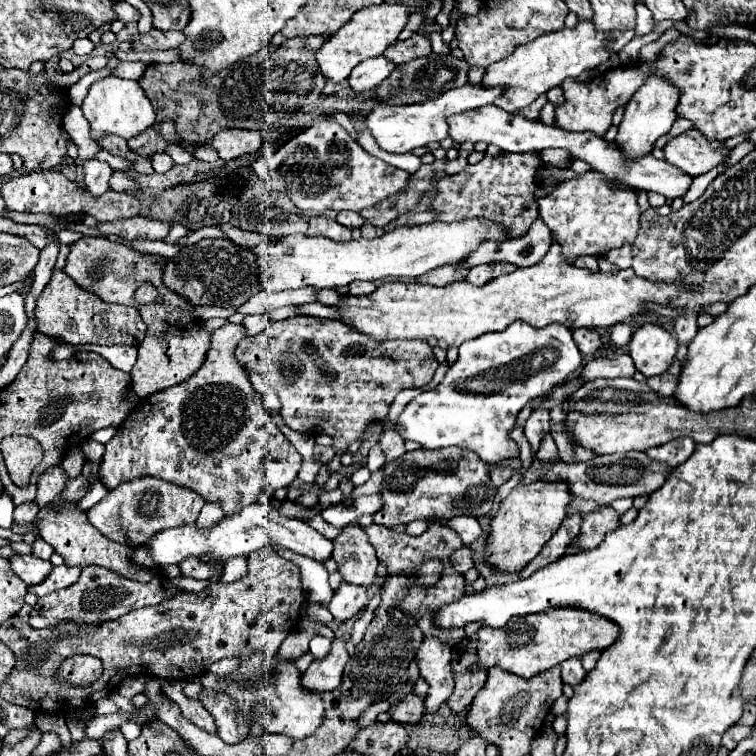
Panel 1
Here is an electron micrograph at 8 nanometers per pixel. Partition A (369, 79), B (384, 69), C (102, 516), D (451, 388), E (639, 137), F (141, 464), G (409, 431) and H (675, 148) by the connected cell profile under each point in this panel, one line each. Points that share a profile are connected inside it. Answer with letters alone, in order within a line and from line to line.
A B
C
D G
E
F
H

